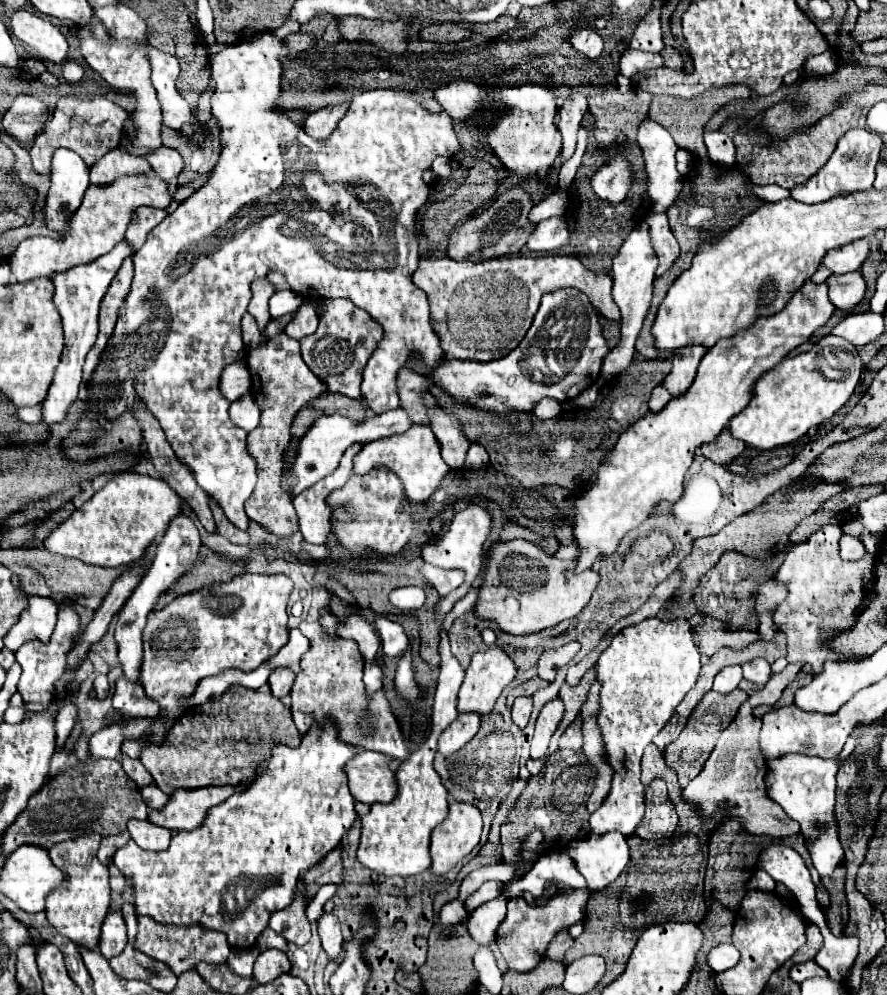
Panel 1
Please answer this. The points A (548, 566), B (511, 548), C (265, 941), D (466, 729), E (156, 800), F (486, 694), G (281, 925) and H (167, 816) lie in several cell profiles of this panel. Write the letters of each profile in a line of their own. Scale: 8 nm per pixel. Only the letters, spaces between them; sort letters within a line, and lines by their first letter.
A B
C
D
E
F
G
H

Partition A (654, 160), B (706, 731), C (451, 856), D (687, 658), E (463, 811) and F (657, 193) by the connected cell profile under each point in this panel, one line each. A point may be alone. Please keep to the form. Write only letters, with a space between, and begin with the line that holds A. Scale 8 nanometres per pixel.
A F
B
C E
D

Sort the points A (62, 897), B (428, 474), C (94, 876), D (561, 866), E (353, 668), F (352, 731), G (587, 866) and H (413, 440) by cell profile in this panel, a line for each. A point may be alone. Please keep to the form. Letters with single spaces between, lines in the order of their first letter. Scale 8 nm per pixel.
A C
B H
D
E F
G

